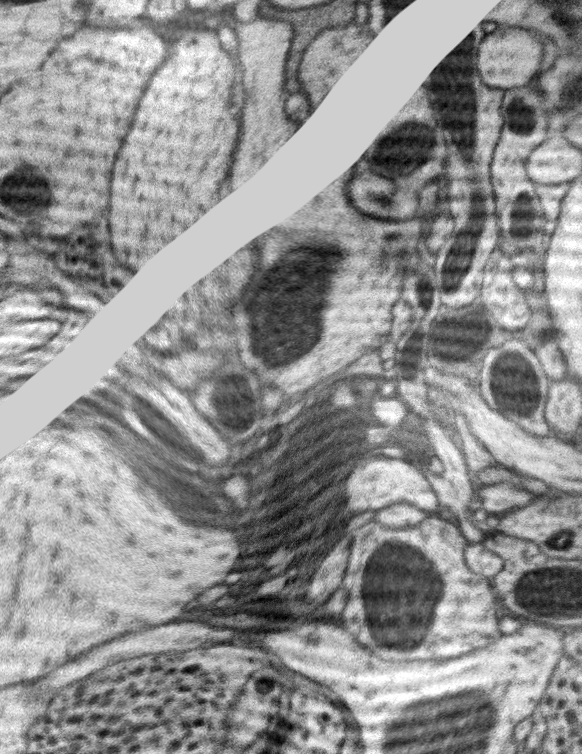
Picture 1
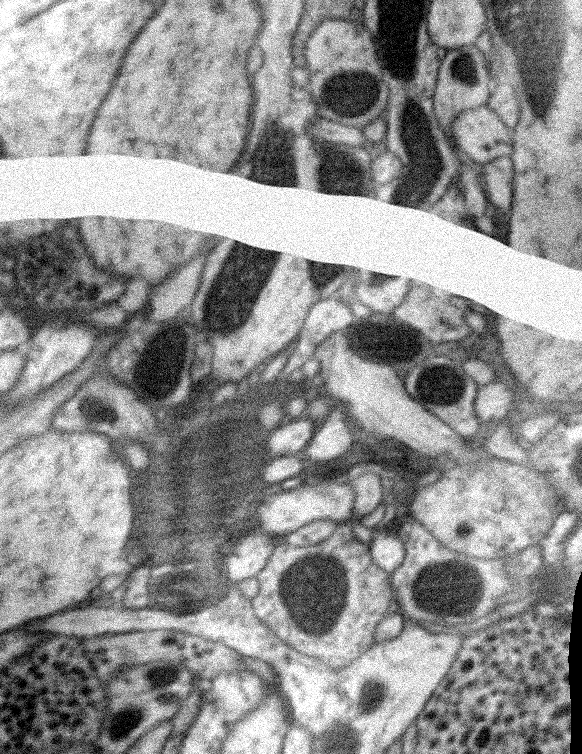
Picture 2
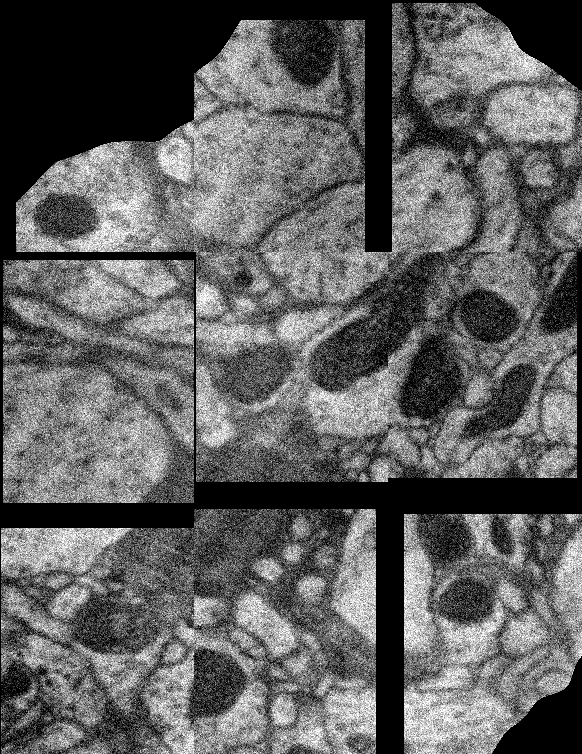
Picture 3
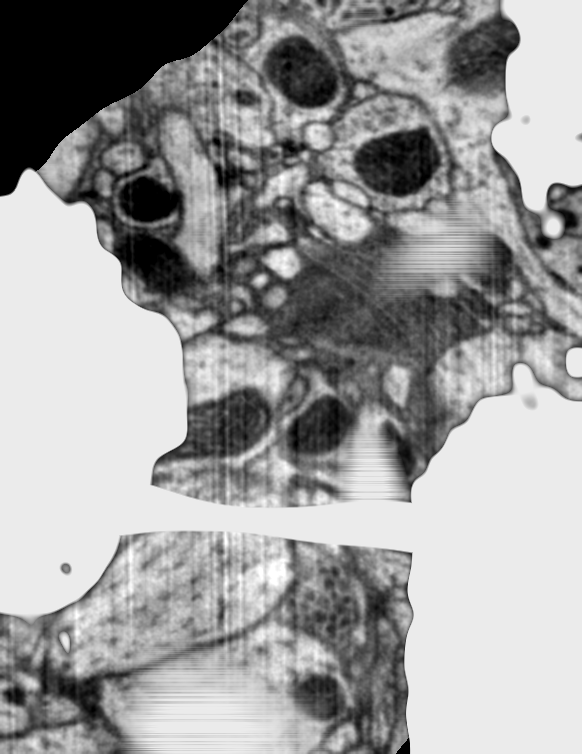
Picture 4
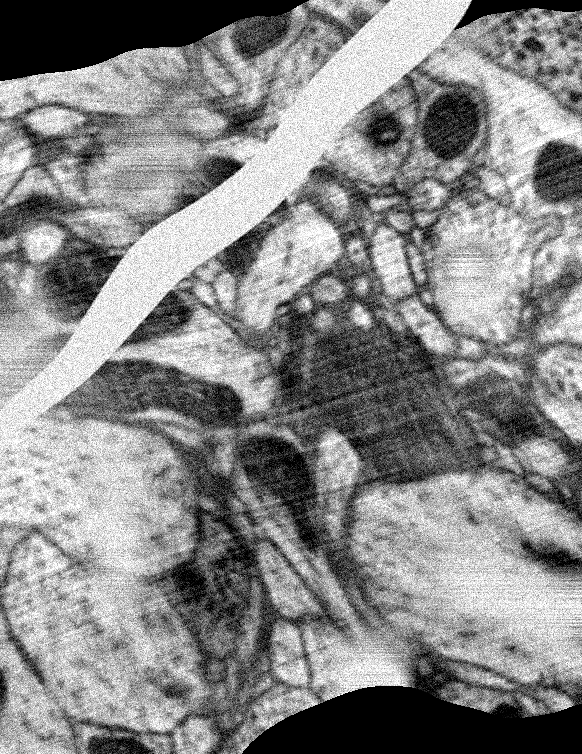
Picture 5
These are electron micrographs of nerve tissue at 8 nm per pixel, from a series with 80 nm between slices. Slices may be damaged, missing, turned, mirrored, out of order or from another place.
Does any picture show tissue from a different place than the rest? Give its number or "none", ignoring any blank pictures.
none

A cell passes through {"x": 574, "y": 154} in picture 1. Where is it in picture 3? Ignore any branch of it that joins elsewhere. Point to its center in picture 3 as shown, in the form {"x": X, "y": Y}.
{"x": 565, "y": 418}

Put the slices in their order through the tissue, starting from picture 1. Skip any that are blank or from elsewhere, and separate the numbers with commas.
1, 4, 2, 3, 5

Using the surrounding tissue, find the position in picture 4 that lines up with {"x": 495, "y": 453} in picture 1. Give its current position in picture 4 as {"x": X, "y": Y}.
{"x": 217, "y": 183}

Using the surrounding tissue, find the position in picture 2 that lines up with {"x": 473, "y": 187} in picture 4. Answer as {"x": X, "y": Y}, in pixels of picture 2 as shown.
{"x": 251, "y": 630}

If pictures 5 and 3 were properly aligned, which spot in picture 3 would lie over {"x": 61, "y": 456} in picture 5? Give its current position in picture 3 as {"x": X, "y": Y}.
{"x": 397, "y": 234}

